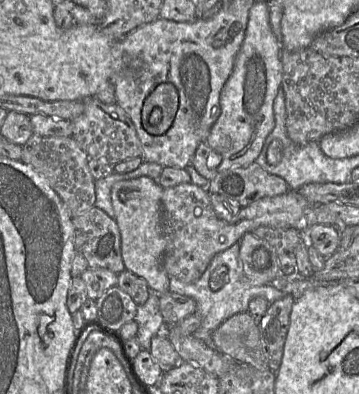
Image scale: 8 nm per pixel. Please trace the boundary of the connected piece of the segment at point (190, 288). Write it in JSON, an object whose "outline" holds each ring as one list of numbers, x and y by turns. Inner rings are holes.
{"outline":[[237,242,228,249,216,254,210,261,202,276,193,283,184,283,174,277,169,278,170,292,188,296,196,302,195,313,199,314,201,325,192,335,211,348,215,348,212,341,212,333,231,316,241,312,247,312,249,302,253,298,260,296,265,298,269,304,271,304,286,295,271,284,258,285,253,283,243,272,239,259,239,250,240,243],[219,266,226,266,227,273,224,276,224,285,222,288,217,291,213,291,210,289,209,280,213,271,215,271]]}

